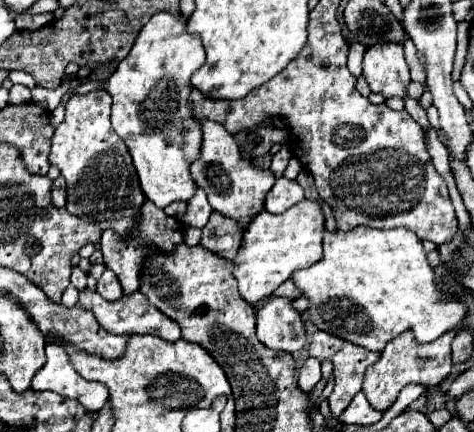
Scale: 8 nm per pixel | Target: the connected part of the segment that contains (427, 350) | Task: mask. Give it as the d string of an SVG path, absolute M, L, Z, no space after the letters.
M450 329L446 335L440 335L436 341L430 341L430 343L414 343L414 333L412 331L404 331L402 335L396 335L390 345L384 347L380 359L370 367L366 369L366 377L364 377L364 385L362 385L362 391L366 393L366 397L370 399L370 405L380 409L380 411L386 411L398 397L400 389L408 383L422 383L422 385L438 385L444 377L450 375L452 371L452 359L450 359L450 339L454 339L454 331L456 329Z

